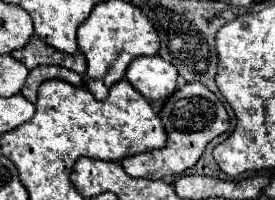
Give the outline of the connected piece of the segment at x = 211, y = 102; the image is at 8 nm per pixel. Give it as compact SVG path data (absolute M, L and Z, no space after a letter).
M186 83L184 87L176 89L166 99L166 103L160 111L160 119L162 119L162 125L166 127L166 133L168 133L166 147L122 159L122 167L130 177L162 179L164 175L184 173L186 169L196 165L196 161L204 153L206 145L212 139L216 139L218 135L222 135L230 125L224 105L220 103L220 99L214 93L210 93L206 87L202 87L202 83Z

